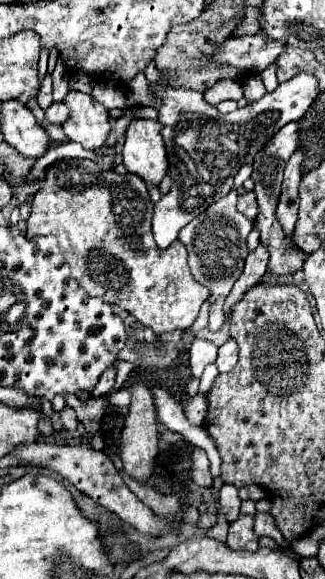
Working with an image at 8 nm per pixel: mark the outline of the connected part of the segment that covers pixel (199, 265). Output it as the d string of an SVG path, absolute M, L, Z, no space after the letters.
M232 189L226 197L218 199L202 215L198 215L194 221L190 221L190 225L186 225L182 229L182 233L178 235L178 239L188 249L188 265L190 265L194 279L210 289L210 295L212 295L210 321L208 321L210 331L218 331L226 321L226 315L222 311L224 299L228 297L234 281L242 273L242 265L244 265L244 259L248 255L246 237L254 225L250 219L246 219L236 209L236 199L238 199L238 193L236 193L236 189Z

